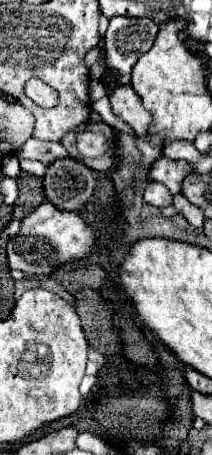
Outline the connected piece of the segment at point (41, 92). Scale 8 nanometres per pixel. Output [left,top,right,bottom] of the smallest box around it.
[25,78,57,108]

